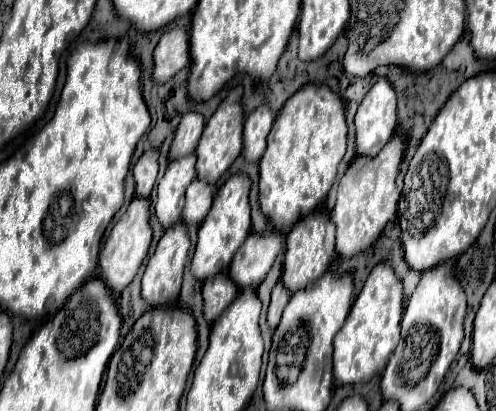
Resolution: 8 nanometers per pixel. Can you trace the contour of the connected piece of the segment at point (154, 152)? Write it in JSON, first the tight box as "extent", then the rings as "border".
{"extent":[133,147,159,197],"border":[[[149,147],[143,151],[141,159],[135,163],[133,167],[133,177],[135,177],[135,195],[139,197],[149,197],[151,195],[151,189],[155,185],[155,179],[157,179],[157,159],[159,159],[159,149],[155,147]]]}

